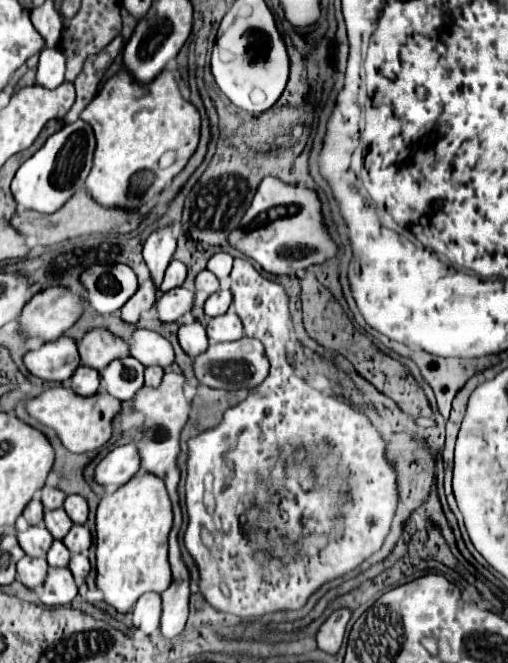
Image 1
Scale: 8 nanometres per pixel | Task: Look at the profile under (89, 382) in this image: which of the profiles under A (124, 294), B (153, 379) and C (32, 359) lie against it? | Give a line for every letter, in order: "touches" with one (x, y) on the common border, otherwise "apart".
A: apart
B: apart
C: touches (74, 371)

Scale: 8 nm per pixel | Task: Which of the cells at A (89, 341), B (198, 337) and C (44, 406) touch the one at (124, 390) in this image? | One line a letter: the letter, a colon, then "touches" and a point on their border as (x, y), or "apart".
A: touches (114, 360)
B: apart
C: touches (110, 394)

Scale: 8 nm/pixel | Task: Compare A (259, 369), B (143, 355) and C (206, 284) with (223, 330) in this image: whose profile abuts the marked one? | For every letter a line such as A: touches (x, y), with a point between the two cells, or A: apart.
A: touches (232, 340)
B: apart
C: apart

